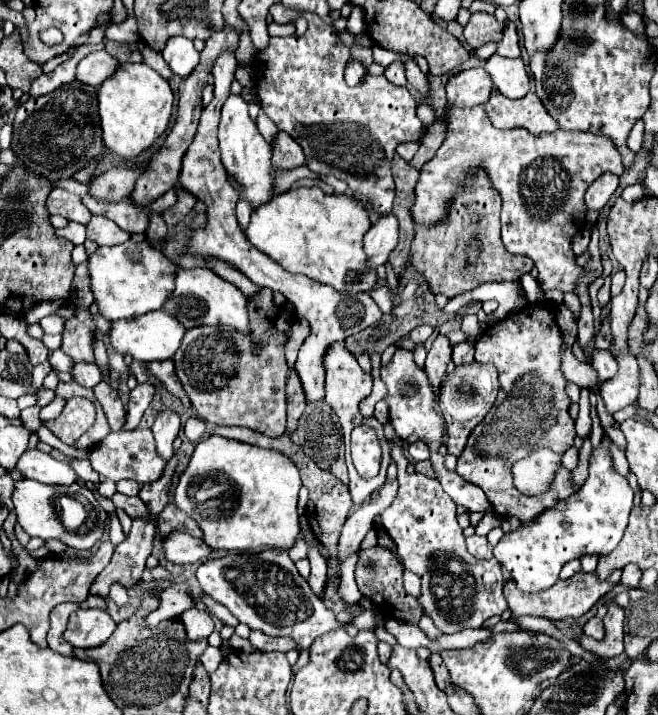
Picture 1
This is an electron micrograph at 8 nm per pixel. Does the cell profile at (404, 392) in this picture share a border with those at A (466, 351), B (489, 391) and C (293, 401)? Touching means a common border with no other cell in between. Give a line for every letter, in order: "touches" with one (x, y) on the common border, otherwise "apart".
A: apart
B: touches (440, 412)
C: apart

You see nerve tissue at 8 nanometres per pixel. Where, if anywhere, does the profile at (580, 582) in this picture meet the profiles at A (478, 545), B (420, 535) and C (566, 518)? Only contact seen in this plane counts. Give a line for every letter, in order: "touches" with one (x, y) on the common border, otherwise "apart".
A: apart
B: touches (504, 596)
C: touches (532, 592)

